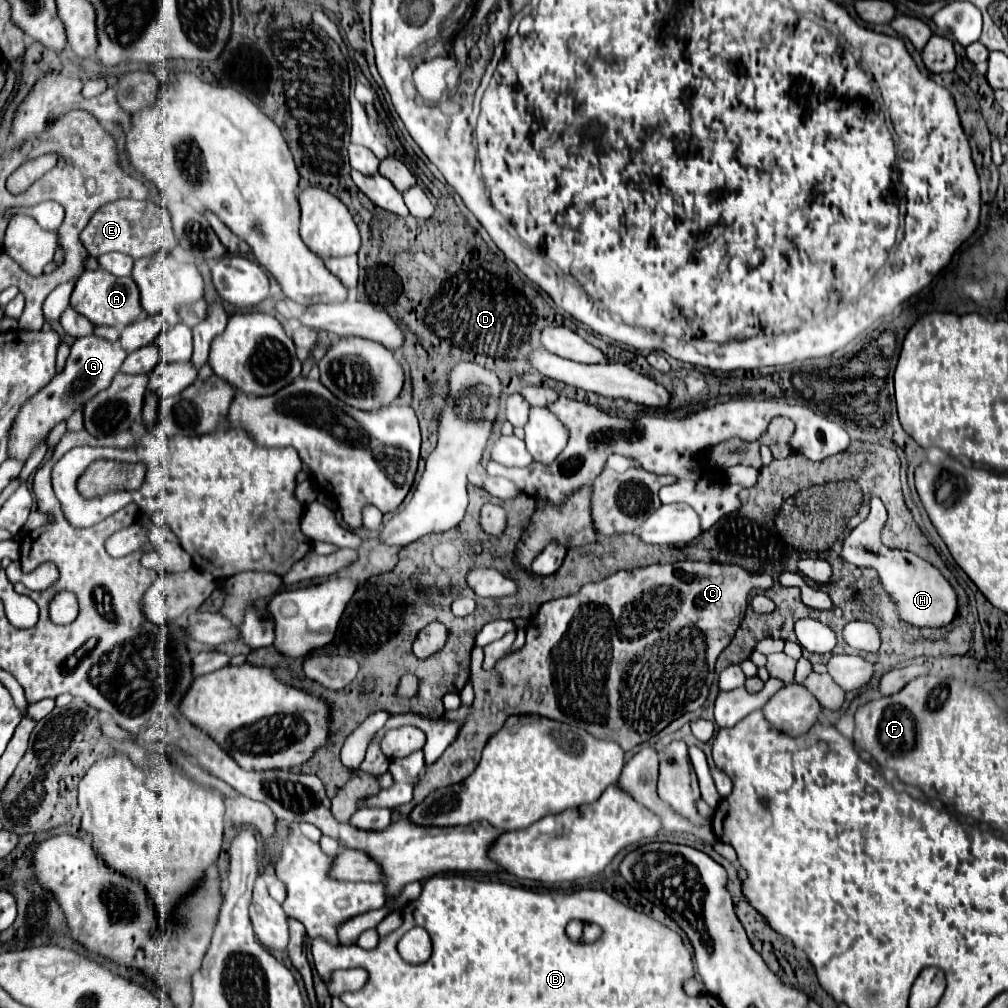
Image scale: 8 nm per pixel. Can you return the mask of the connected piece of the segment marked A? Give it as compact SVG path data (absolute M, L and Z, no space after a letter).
M100 268L86 270L84 274L80 274L80 278L76 280L74 292L72 292L70 306L76 312L80 312L82 316L86 316L96 326L104 324L104 326L114 326L118 330L122 330L124 326L132 324L134 320L138 320L142 316L140 292L138 292L138 286L134 284L134 280L132 278L116 278Z

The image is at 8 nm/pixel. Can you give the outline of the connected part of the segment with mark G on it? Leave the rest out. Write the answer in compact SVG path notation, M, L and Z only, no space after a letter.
M94 334L76 338L76 342L70 348L70 356L66 362L66 368L62 374L54 376L50 384L46 384L34 398L30 398L24 408L20 410L14 428L12 428L12 440L10 440L10 458L20 458L26 462L32 448L48 436L48 432L60 422L72 416L76 406L84 406L86 400L90 400L96 392L110 386L114 374L120 370L126 350L118 342L108 342L104 338L98 338Z

